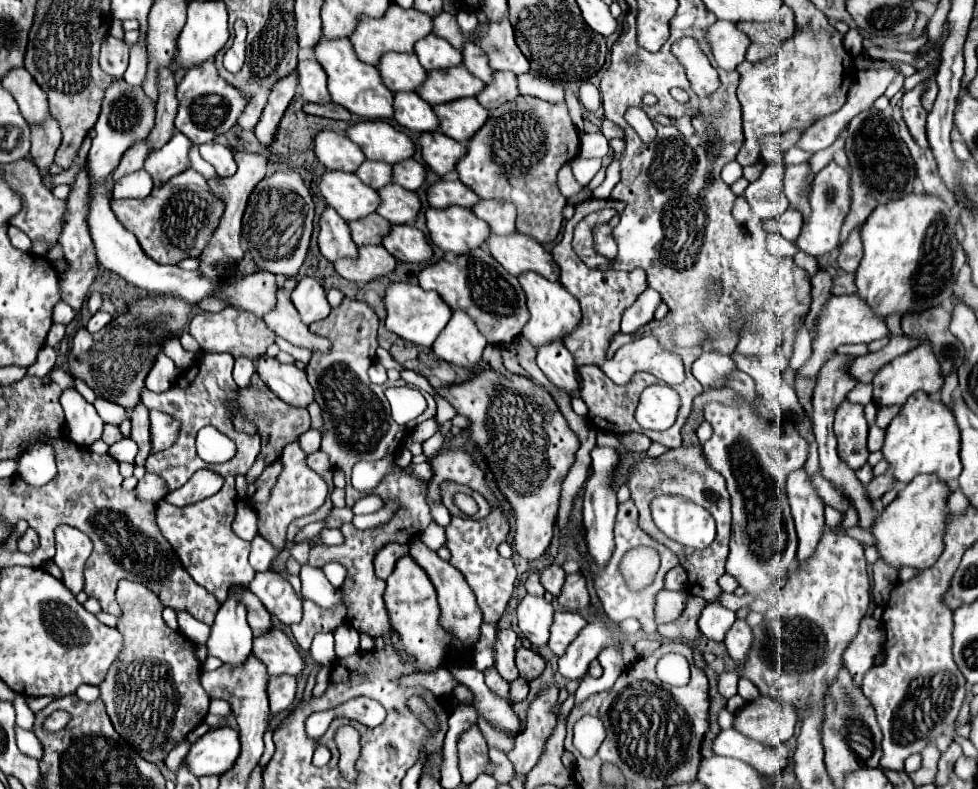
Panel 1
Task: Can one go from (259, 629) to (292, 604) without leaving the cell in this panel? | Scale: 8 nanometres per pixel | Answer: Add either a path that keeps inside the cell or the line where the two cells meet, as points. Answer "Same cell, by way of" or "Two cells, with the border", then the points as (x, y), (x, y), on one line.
Two cells, with the border (249, 590), (262, 602), (262, 605), (266, 607), (268, 613), (270, 613), (270, 615), (273, 616), (273, 618)

